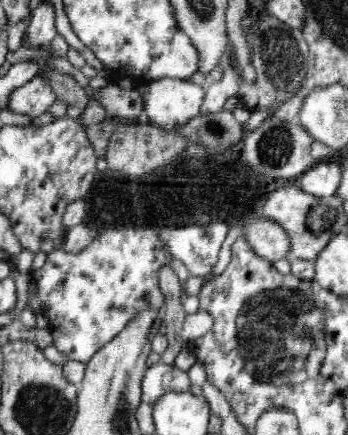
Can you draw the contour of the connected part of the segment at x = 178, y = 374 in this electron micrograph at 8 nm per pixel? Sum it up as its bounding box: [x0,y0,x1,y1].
[141,360,192,405]

